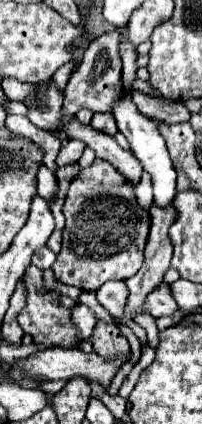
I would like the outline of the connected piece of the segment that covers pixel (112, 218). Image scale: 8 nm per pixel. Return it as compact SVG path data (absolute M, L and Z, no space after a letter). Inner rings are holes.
M96 159L70 181L62 213L66 213L62 253L51 267L62 283L84 291L96 291L102 283L110 279L128 279L140 269L144 239L148 237L148 213L144 217L144 211L136 205L134 191L108 163Z

